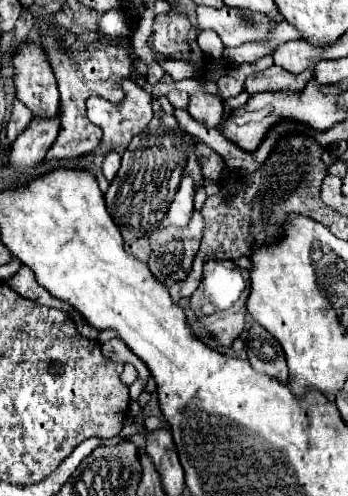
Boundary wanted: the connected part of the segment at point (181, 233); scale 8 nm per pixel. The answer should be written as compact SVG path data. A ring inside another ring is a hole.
M194 211L186 227L164 227L150 237L152 253L148 267L158 281L170 287L188 275L200 247L202 229L204 219Z

